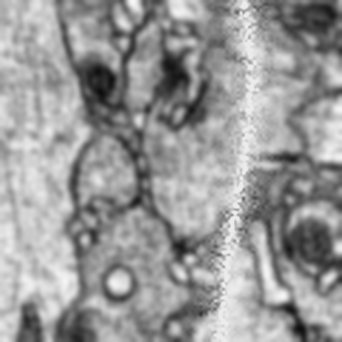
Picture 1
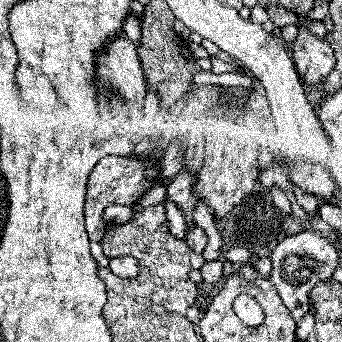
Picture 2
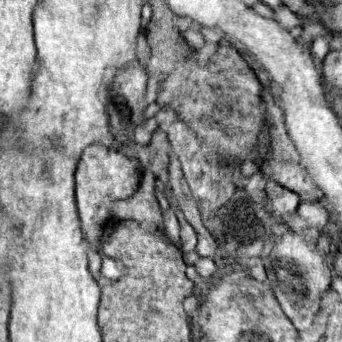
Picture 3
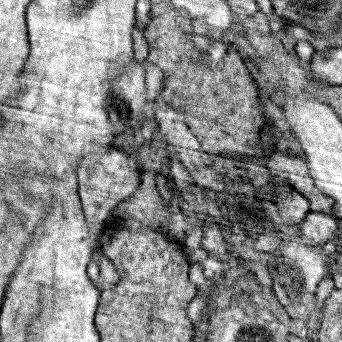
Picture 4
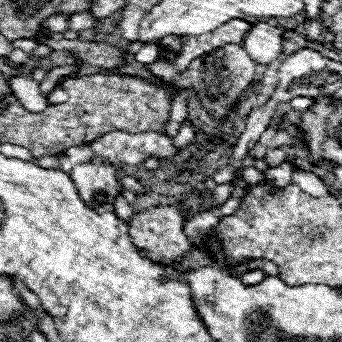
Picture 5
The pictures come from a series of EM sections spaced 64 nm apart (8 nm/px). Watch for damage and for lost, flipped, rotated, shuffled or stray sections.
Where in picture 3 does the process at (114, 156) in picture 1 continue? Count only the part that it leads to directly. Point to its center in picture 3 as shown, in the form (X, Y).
(104, 177)

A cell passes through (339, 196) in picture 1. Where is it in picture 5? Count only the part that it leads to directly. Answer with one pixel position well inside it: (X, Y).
(264, 43)

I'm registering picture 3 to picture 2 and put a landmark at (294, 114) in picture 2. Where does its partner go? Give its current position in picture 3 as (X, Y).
(312, 122)

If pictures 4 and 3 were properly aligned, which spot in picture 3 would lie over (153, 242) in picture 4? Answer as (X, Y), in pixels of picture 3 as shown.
(152, 243)

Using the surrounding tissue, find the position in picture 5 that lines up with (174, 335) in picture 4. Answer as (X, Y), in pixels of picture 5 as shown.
(333, 219)

